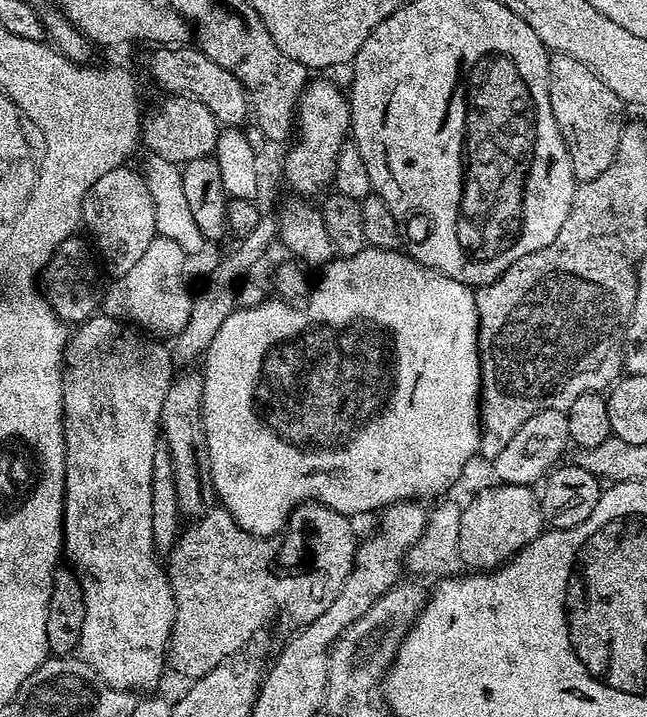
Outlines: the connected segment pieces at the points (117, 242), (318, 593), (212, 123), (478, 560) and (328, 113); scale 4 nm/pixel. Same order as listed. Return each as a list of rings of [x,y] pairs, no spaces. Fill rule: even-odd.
[[[132,166],[115,168],[90,190],[83,200],[83,214],[81,221],[88,228],[89,237],[95,246],[103,271],[111,279],[126,274],[146,254],[146,249],[156,236],[156,223],[154,222],[153,198],[150,190],[146,190],[146,182],[139,171]]]
[[[309,502],[307,504],[297,504],[296,509],[289,514],[288,522],[284,526],[283,532],[276,532],[273,536],[255,536],[246,530],[242,530],[242,526],[238,526],[238,522],[234,522],[234,518],[222,506],[213,506],[207,514],[199,517],[195,521],[193,528],[185,527],[181,531],[172,551],[166,556],[166,571],[168,581],[172,584],[172,593],[174,594],[174,602],[176,603],[176,617],[174,618],[174,626],[172,633],[168,639],[168,654],[166,664],[169,669],[172,668],[180,676],[185,676],[185,681],[191,682],[202,678],[206,674],[210,674],[210,670],[214,670],[214,666],[221,664],[226,658],[243,653],[244,648],[252,640],[255,632],[260,632],[276,615],[281,612],[290,623],[295,626],[303,626],[314,622],[314,618],[319,618],[321,614],[326,614],[326,609],[330,607],[330,602],[334,602],[334,598],[338,598],[338,590],[342,590],[342,586],[346,582],[346,578],[352,569],[352,563],[356,557],[356,545],[358,539],[351,530],[351,522],[349,517],[343,516],[341,512],[330,510],[325,504]]]
[[[169,95],[152,113],[142,120],[142,144],[151,155],[166,158],[181,166],[194,162],[203,156],[212,156],[216,151],[216,139],[221,132],[218,121],[202,102],[185,96]]]
[[[493,483],[493,488],[484,488],[472,501],[465,503],[461,510],[458,552],[463,567],[468,570],[491,570],[499,568],[513,556],[517,556],[535,536],[545,531],[544,515],[540,509],[540,497],[527,484]]]
[[[313,79],[300,95],[300,106],[296,110],[294,141],[296,145],[284,160],[284,180],[300,198],[312,198],[315,192],[326,189],[332,183],[334,166],[338,162],[338,150],[349,139],[352,109],[349,97],[336,84],[328,80]]]

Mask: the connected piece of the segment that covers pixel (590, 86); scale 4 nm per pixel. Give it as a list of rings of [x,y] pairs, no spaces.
[[[552,52],[548,57],[548,93],[550,110],[558,122],[558,130],[568,147],[570,166],[577,181],[593,180],[614,162],[618,150],[618,140],[626,123],[624,101],[590,70],[582,66],[575,58],[566,58],[566,54]]]

